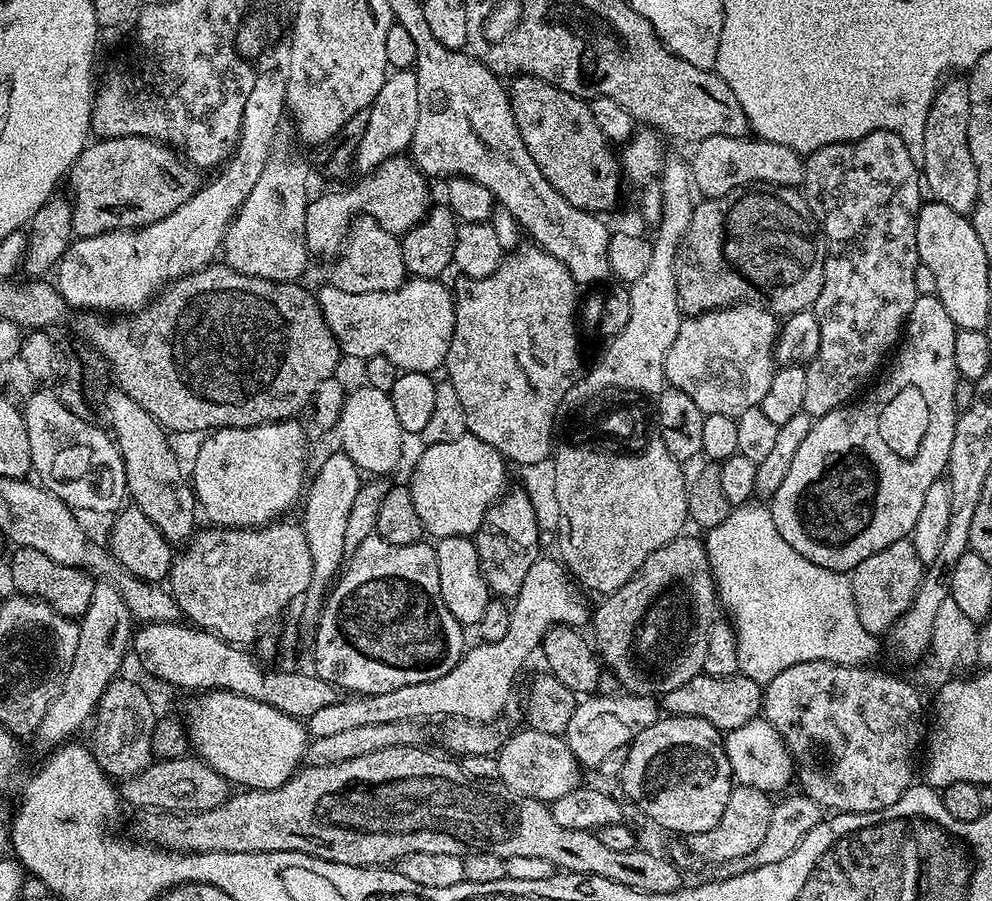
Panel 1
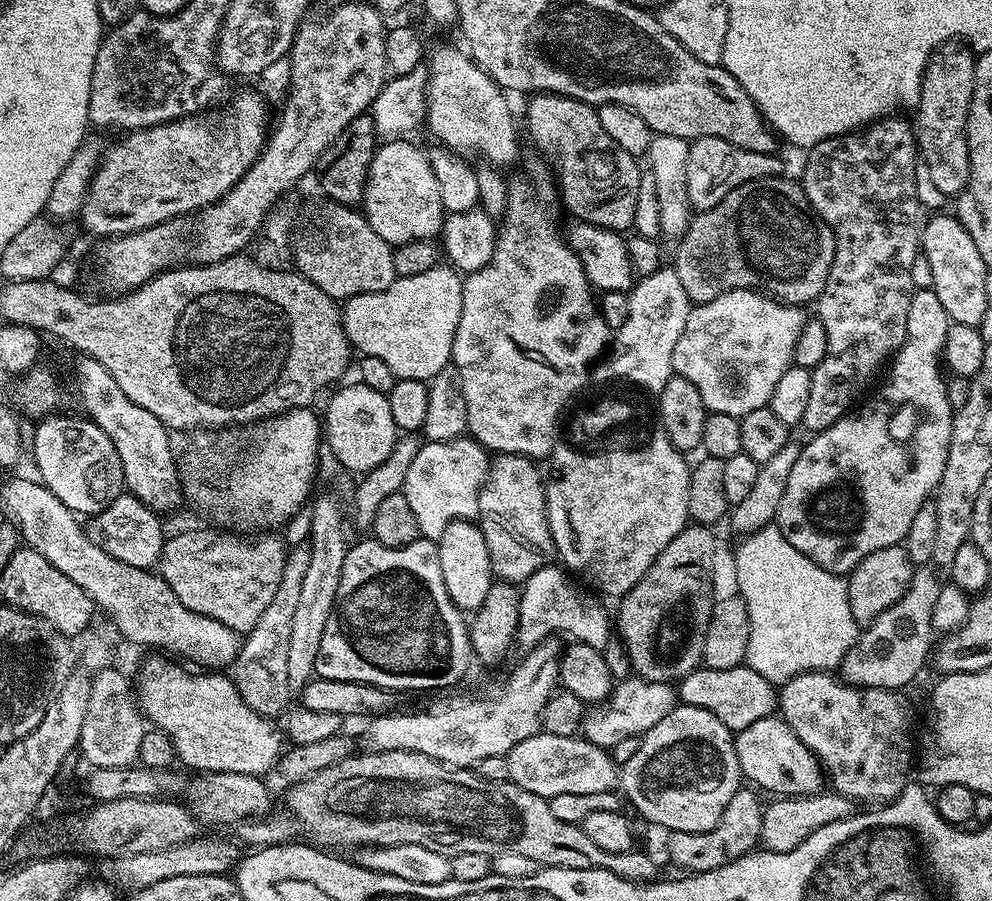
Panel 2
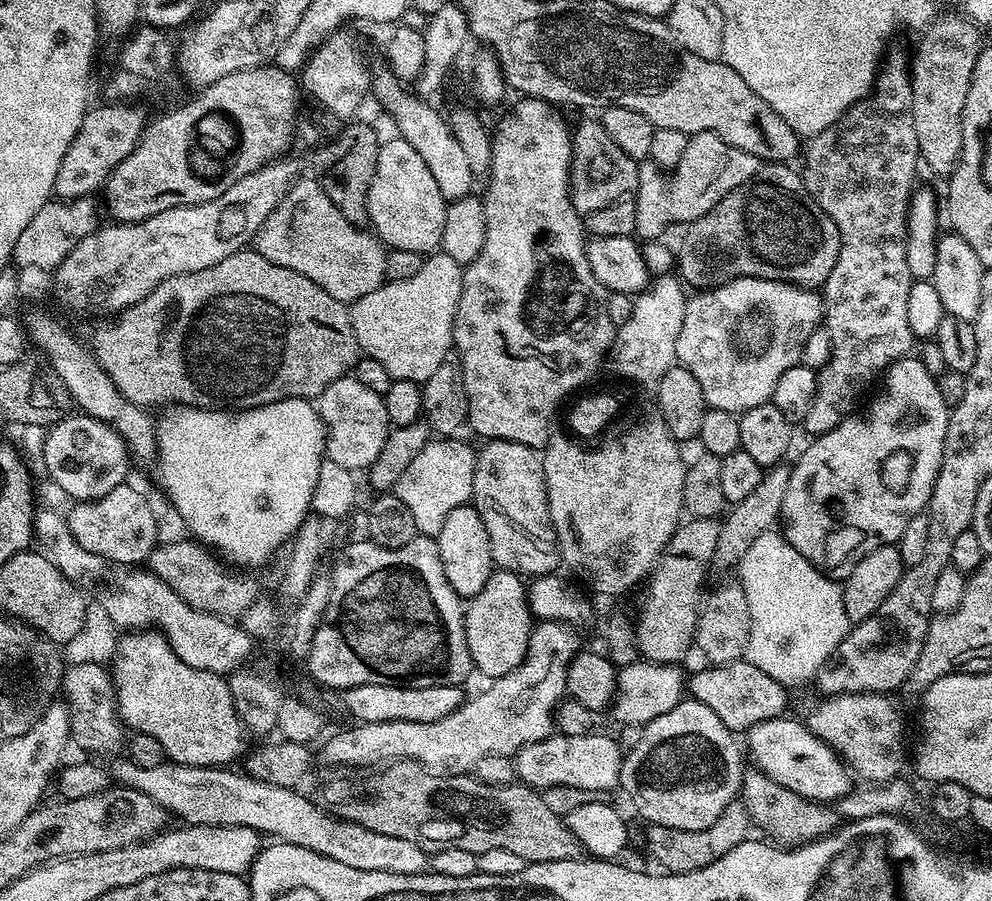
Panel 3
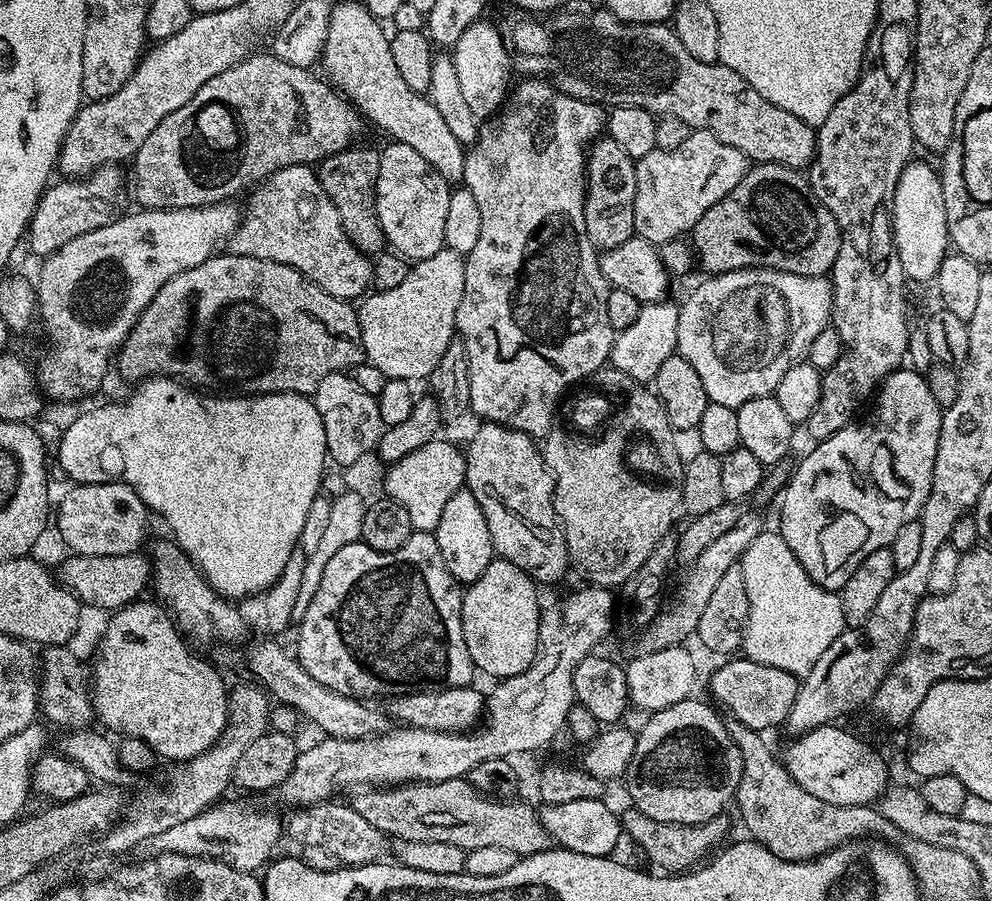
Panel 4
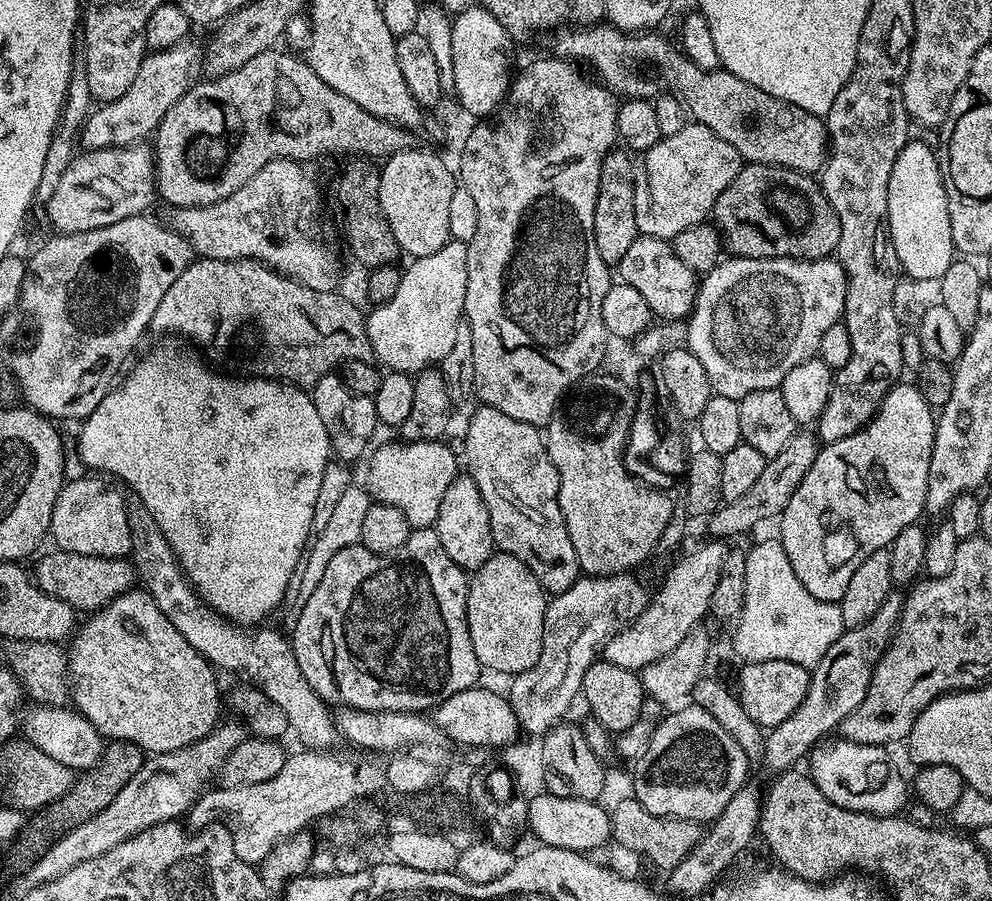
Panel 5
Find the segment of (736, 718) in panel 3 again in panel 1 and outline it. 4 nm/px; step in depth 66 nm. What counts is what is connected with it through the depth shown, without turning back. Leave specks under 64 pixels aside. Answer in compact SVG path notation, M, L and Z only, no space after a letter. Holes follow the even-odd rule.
M705 674L682 682L678 690L670 690L662 697L662 708L669 716L706 718L715 728L729 733L746 722L757 719L764 706L764 688L758 682L739 674L730 677L712 677Z

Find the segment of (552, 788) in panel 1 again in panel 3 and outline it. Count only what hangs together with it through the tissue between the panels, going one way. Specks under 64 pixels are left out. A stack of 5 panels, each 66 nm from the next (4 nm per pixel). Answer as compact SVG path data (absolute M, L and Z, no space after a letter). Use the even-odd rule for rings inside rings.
M553 734L546 737L545 740L540 740L536 744L531 744L525 748L520 749L514 757L514 763L516 765L516 775L523 783L527 784L529 788L535 788L537 790L543 790L545 788L578 788L580 790L594 790L595 792L603 792L605 794L611 793L611 788L614 790L620 788L620 771L624 765L624 758L626 755L625 749L620 749L620 744L612 736L596 736L597 734L589 734L587 736L561 736L559 734Z

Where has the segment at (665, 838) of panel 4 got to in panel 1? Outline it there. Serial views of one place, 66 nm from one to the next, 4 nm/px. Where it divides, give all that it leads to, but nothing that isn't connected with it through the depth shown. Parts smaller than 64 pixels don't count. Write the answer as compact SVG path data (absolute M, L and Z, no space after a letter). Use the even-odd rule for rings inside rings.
M750 786L733 787L730 798L726 802L726 810L722 810L722 818L718 818L718 826L710 826L710 830L696 832L687 837L686 848L709 866L725 864L734 858L746 858L746 854L754 854L758 846L766 838L770 830L773 797L769 793Z

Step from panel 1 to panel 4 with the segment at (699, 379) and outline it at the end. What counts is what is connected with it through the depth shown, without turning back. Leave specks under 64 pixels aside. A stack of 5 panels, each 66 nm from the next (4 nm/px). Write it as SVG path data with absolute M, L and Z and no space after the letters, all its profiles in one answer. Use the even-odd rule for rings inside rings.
M735 268L729 272L717 272L709 275L688 297L684 304L679 305L680 317L678 318L678 334L676 335L676 347L678 355L686 358L690 366L702 378L702 386L706 389L709 401L718 406L730 406L737 409L742 402L750 402L750 398L762 398L775 393L778 382L782 382L782 374L790 370L795 364L801 363L807 357L810 350L810 342L822 334L824 328L829 327L832 319L832 281L828 276L803 276L802 274L790 274L773 268Z

